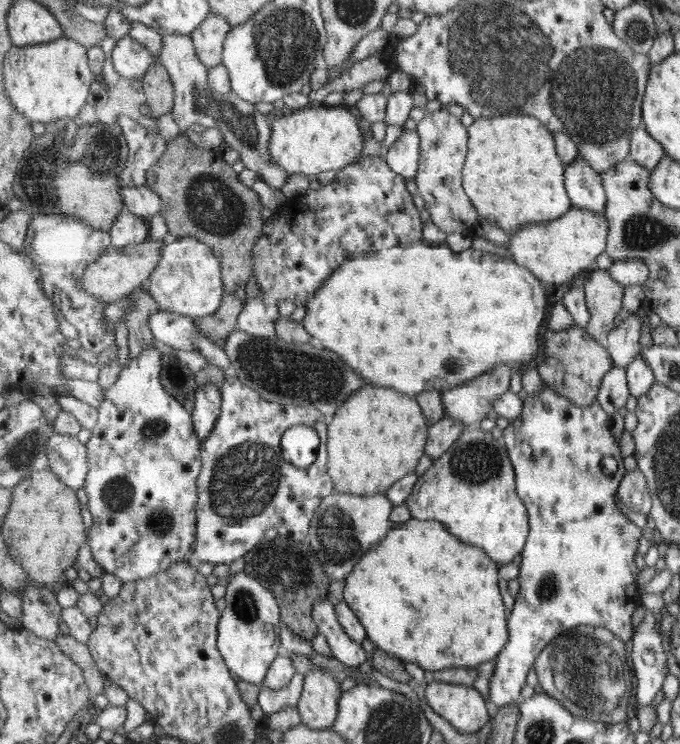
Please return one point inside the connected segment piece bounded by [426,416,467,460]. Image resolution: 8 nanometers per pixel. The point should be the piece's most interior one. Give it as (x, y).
(443, 435)

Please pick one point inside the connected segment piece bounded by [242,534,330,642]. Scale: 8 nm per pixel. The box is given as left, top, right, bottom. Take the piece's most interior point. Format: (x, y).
(297, 577)

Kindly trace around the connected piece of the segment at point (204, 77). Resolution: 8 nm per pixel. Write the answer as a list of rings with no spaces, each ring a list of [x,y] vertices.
[[[190,35],[163,36],[163,50],[157,61],[163,63],[175,84],[175,104],[172,114],[174,122],[179,126],[180,134],[183,134],[184,130],[193,129],[196,123],[206,128],[219,128],[224,134],[224,141],[238,152],[245,168],[260,172],[262,178],[274,188],[281,189],[285,186],[289,172],[278,166],[269,150],[273,123],[250,102],[247,102],[247,114],[242,117],[232,106],[227,95],[217,93],[209,86],[210,69],[199,60],[197,48]]]

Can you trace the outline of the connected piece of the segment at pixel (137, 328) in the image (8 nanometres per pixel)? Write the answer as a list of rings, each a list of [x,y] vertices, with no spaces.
[[[146,286],[137,288],[129,294],[129,303],[126,308],[125,323],[128,329],[128,350],[130,361],[139,358],[141,354],[153,348],[153,342],[157,342],[149,320],[153,314],[160,310],[159,304],[151,296]]]

